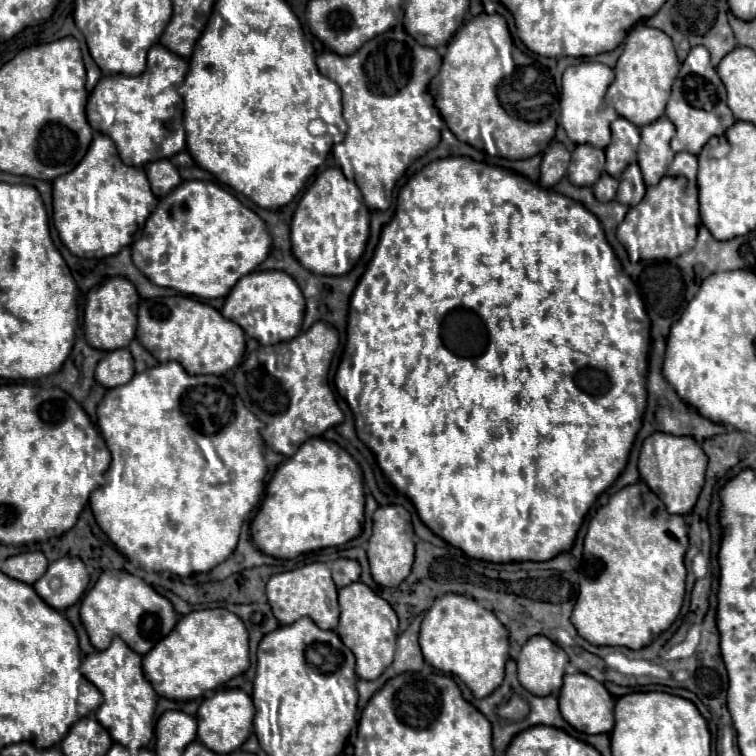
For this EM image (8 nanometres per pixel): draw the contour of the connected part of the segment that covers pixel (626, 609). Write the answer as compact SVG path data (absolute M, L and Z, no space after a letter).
M644 482L630 484L610 496L608 504L598 508L596 516L590 520L584 538L584 560L578 572L580 592L572 612L572 624L578 634L596 646L626 646L634 650L648 646L654 636L672 626L682 608L686 592L686 548L688 532L684 518L668 514L664 502Z

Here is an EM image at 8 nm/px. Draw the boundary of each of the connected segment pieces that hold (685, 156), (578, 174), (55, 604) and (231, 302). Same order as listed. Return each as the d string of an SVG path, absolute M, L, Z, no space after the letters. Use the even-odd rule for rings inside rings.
M678 152L668 168L670 176L686 176L688 180L696 180L696 172L698 172L698 158L690 152Z
M582 144L572 152L572 164L568 166L568 178L574 186L592 186L600 178L606 162L603 149Z
M66 556L52 562L48 566L48 572L34 584L34 588L48 606L52 606L54 610L66 610L68 606L76 604L82 598L88 582L90 576L82 560L74 556ZM54 578L58 578L60 582L58 588L52 588Z
M262 270L238 280L236 288L232 288L232 292L226 296L220 312L224 318L240 324L240 328L244 328L244 332L260 344L278 344L292 340L298 334L304 318L304 296L298 284L286 272Z

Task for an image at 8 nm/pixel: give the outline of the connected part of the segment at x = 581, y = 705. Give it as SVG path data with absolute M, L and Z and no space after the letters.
M576 672L564 676L564 686L560 690L560 712L564 720L584 734L608 734L614 726L614 696L604 688L602 682L588 674Z

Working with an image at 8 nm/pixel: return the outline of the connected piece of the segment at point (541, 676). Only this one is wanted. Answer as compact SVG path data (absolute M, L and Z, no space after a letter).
M532 636L522 646L516 662L520 684L536 696L550 696L562 686L568 654L550 638Z

